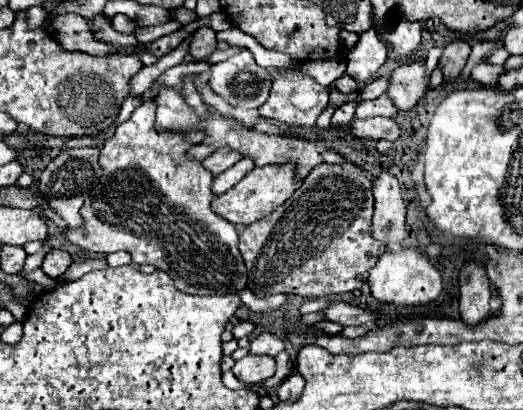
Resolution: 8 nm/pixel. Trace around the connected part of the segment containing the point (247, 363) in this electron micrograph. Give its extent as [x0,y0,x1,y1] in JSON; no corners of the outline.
[232,356,276,384]

